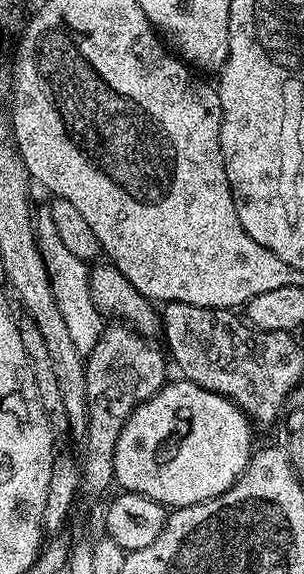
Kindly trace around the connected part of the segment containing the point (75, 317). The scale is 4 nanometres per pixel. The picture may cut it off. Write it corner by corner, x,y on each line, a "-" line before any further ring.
48,207
42,208
41,213
39,210
35,214
35,218
36,242
40,248
42,259
46,263
46,271
52,280
52,290
54,291
54,299
58,303
58,311
62,311
62,320
66,322
66,328
68,328
70,340
74,343
75,349
81,355
87,355
90,351
94,351
94,346
106,328
105,314
100,312
100,308
94,303
94,299
90,295
89,262
75,256
62,243

